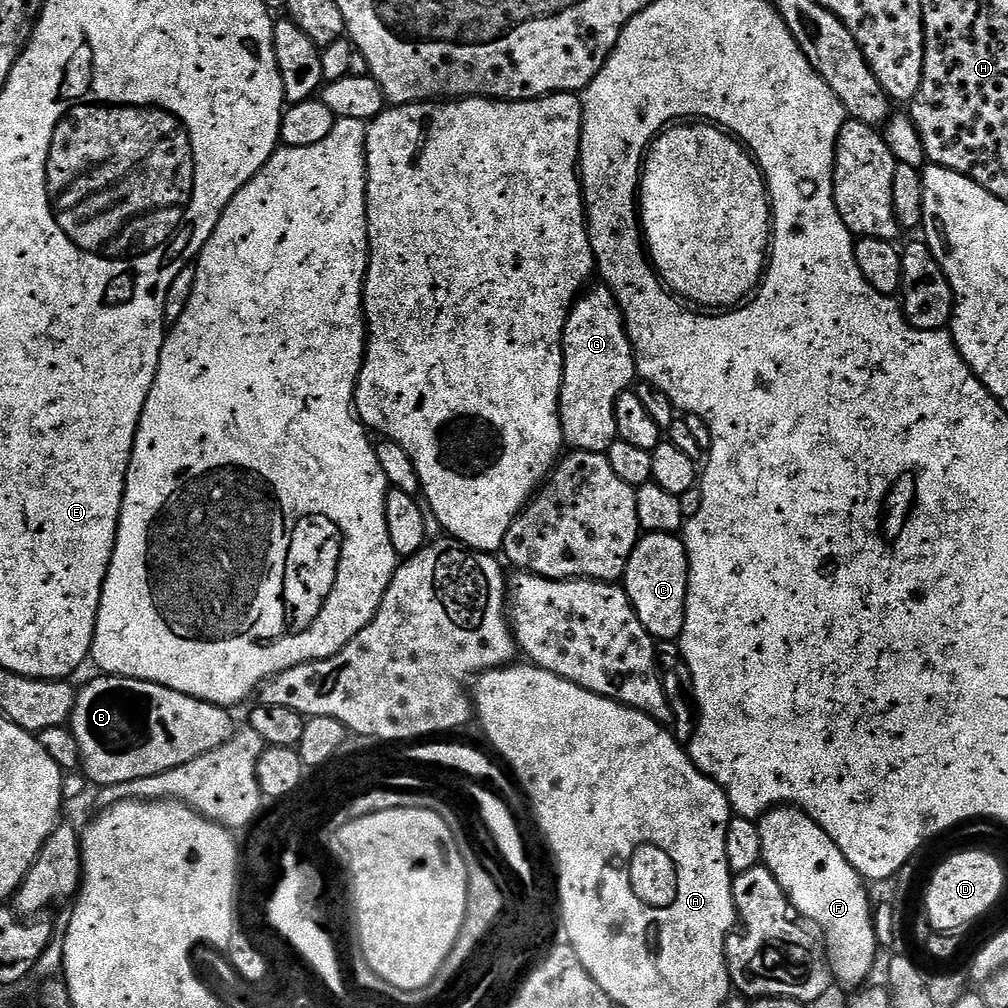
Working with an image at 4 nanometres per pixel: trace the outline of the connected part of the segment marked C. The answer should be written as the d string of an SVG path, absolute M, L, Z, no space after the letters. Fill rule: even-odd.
M649 532L636 541L636 549L630 554L628 565L622 577L622 587L627 592L642 626L657 642L679 641L684 628L684 607L688 593L688 551L684 549L683 539L671 532Z

